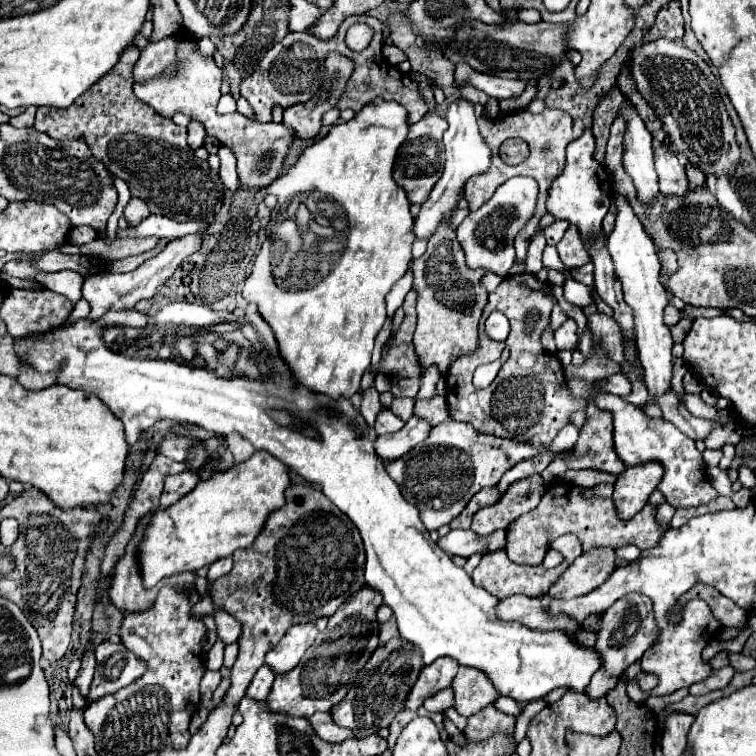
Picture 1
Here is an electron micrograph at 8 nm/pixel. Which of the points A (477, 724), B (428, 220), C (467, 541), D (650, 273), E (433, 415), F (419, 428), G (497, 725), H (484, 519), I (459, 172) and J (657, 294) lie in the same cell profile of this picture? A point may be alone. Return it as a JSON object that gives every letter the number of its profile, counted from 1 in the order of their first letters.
{"A":1,"B":2,"C":3,"D":4,"E":5,"F":6,"G":1,"H":7,"I":2,"J":4}

